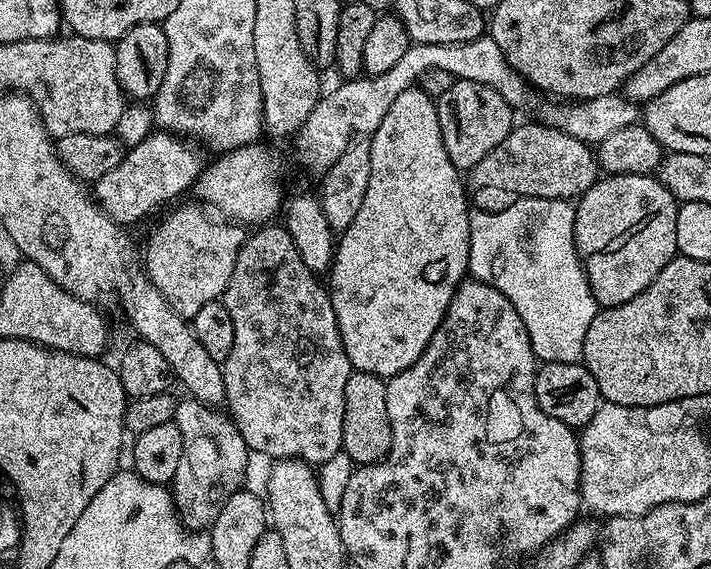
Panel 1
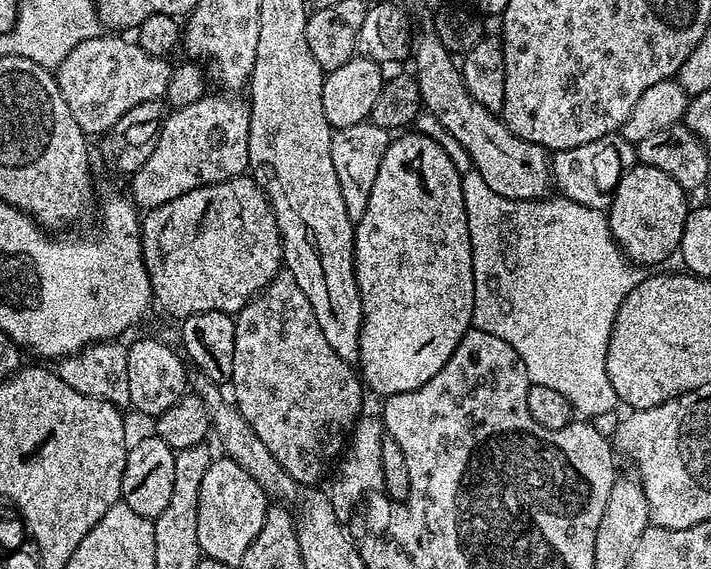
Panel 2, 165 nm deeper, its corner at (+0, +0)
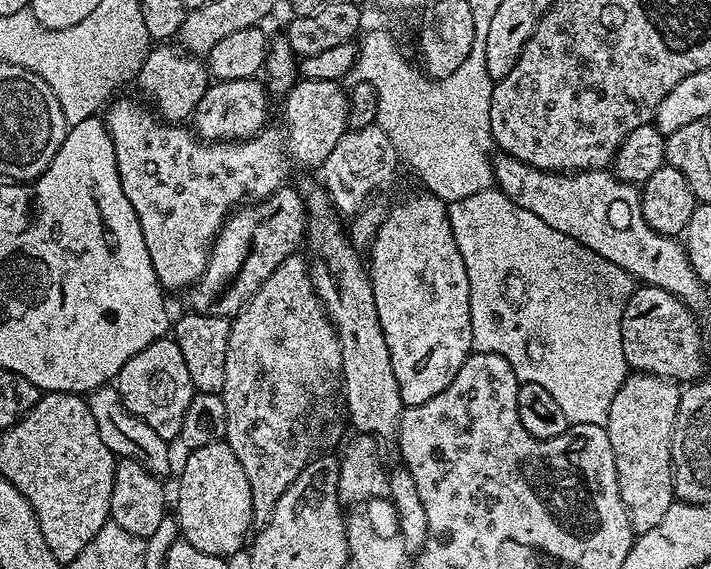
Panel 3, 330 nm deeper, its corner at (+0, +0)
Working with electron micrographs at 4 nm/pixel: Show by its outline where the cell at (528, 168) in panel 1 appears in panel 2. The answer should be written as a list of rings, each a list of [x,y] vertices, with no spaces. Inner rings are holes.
[[[619,134],[603,136],[594,142],[586,142],[586,146],[574,146],[570,150],[553,152],[550,156],[555,191],[560,191],[557,193],[563,199],[599,212],[610,207],[618,182],[637,162],[636,145]]]

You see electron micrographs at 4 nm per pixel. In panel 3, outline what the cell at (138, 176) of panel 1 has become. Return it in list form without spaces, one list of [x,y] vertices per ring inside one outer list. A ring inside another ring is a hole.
[[[259,79],[217,80],[209,83],[206,94],[202,96],[202,102],[198,102],[190,120],[191,123],[196,123],[194,125],[196,135],[205,142],[249,140],[264,131],[269,123],[268,100],[270,101],[270,93]]]

